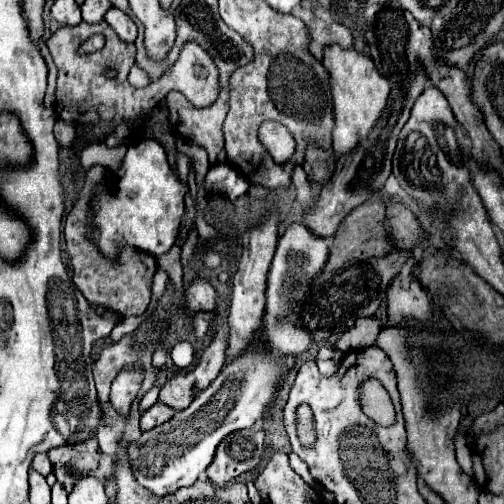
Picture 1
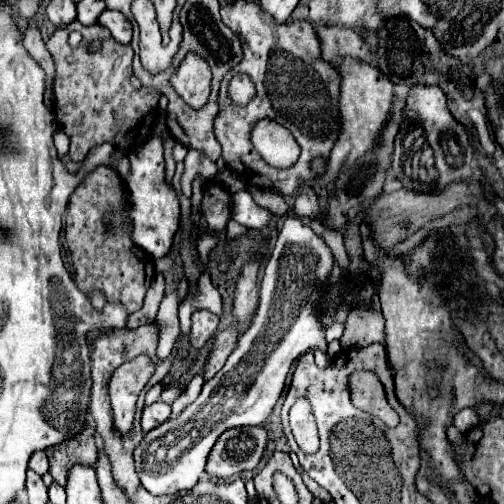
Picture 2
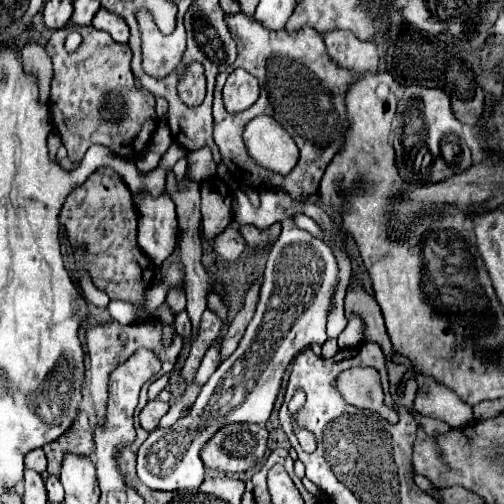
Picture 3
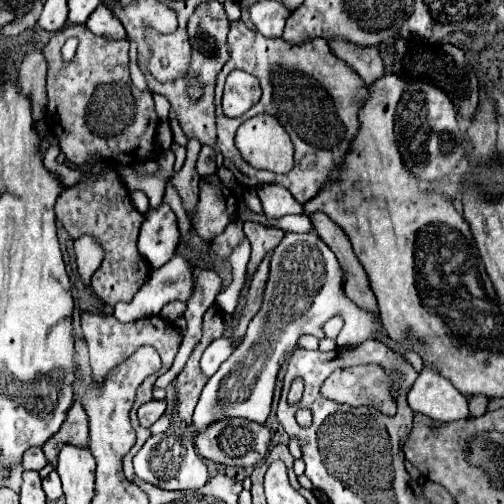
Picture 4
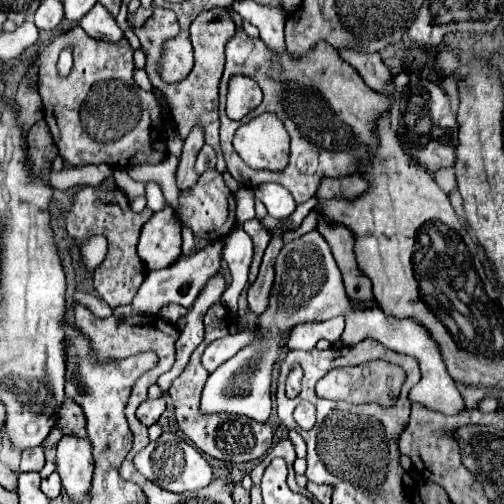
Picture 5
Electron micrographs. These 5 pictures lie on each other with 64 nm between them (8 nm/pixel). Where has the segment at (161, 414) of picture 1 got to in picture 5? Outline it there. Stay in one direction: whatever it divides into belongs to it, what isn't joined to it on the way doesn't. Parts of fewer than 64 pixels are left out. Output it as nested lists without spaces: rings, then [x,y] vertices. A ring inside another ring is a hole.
[[[156,398],[156,400],[144,400],[138,410],[136,410],[136,418],[144,424],[144,426],[152,426],[158,422],[158,418],[164,412],[164,398]]]

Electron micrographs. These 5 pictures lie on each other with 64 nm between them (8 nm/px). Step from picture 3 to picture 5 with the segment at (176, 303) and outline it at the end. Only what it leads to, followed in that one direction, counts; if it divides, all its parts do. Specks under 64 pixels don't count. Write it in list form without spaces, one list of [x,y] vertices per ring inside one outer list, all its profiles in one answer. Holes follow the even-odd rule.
[[[169,304],[161,308],[158,315],[164,320],[175,323],[178,318],[186,315],[188,310],[178,304]]]

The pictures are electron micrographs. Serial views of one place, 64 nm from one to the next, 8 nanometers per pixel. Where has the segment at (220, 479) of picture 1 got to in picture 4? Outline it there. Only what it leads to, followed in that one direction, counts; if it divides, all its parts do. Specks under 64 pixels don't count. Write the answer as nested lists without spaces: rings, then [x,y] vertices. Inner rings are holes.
[[[224,418],[196,432],[196,448],[202,458],[212,462],[220,462],[226,466],[254,466],[266,458],[270,438],[270,430],[264,424],[246,418]]]

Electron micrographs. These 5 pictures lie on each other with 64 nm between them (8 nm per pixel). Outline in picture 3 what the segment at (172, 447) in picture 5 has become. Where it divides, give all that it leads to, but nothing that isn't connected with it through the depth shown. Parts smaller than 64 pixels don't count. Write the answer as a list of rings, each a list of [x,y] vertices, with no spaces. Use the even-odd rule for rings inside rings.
[[[284,218],[282,234],[268,254],[256,314],[236,352],[228,356],[202,386],[188,416],[182,416],[170,428],[152,430],[142,444],[138,452],[138,466],[142,464],[138,478],[148,488],[198,488],[204,482],[200,448],[216,428],[222,428],[224,422],[264,424],[268,420],[290,360],[308,344],[326,342],[326,318],[334,306],[336,282],[338,262],[332,248],[312,234],[298,230],[290,218]],[[352,314],[348,323],[338,338],[340,349],[353,348],[364,340],[364,320]]]

